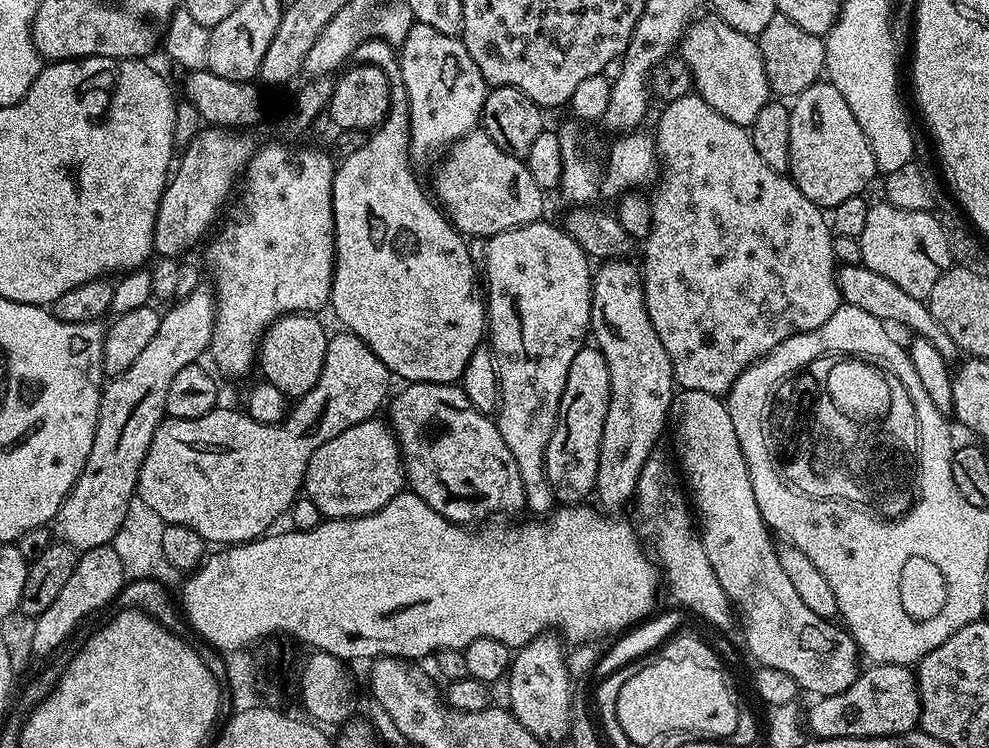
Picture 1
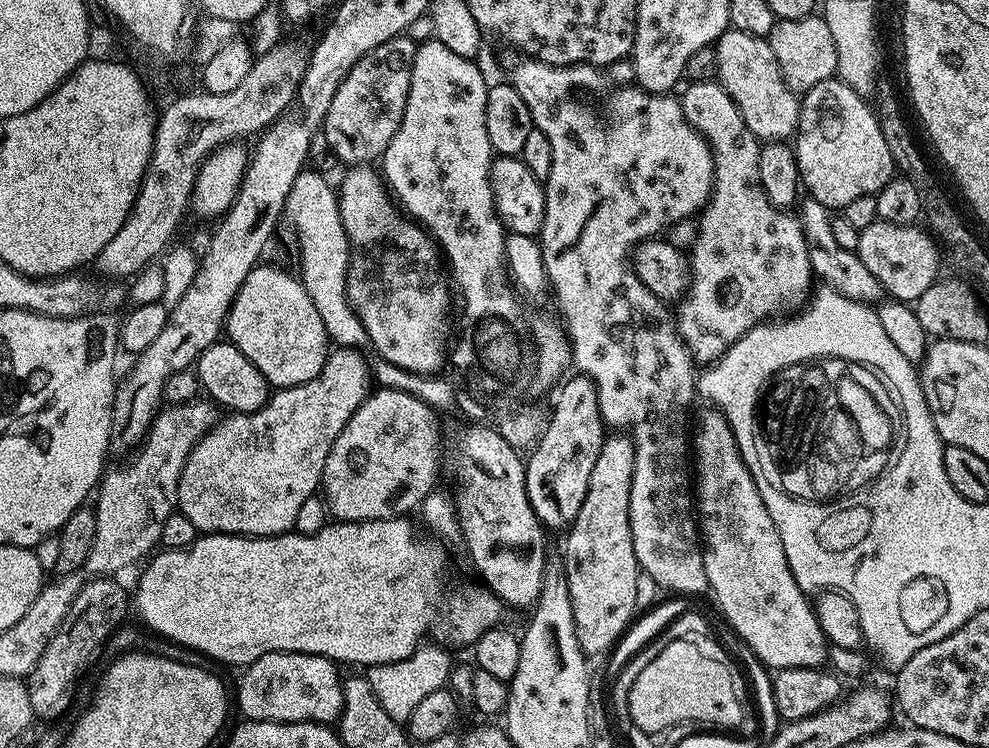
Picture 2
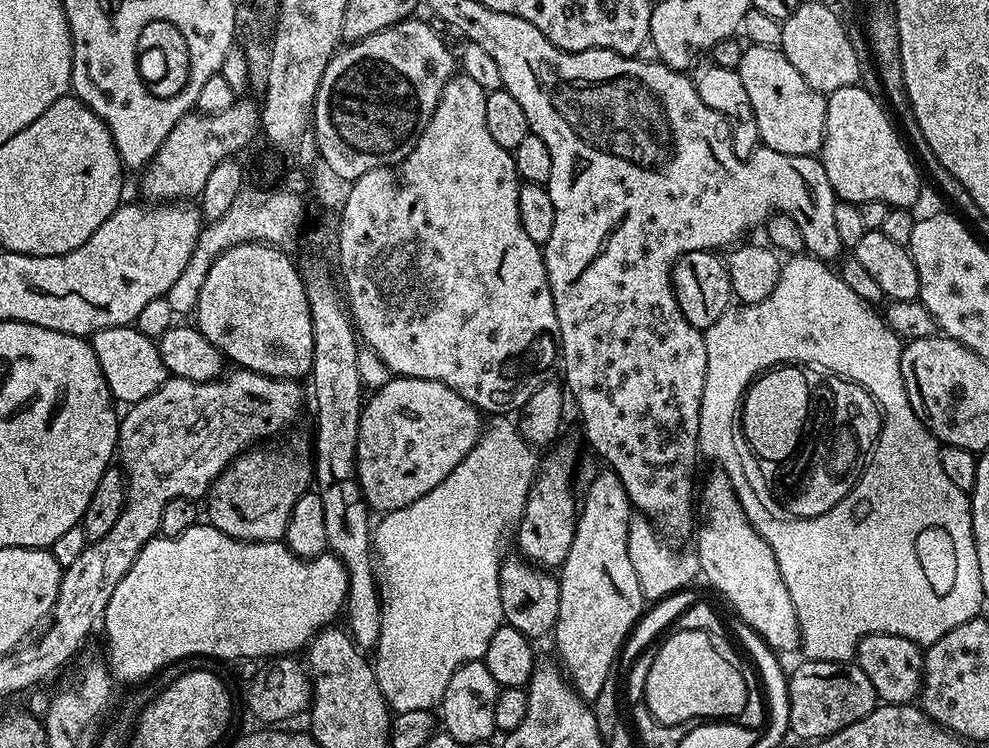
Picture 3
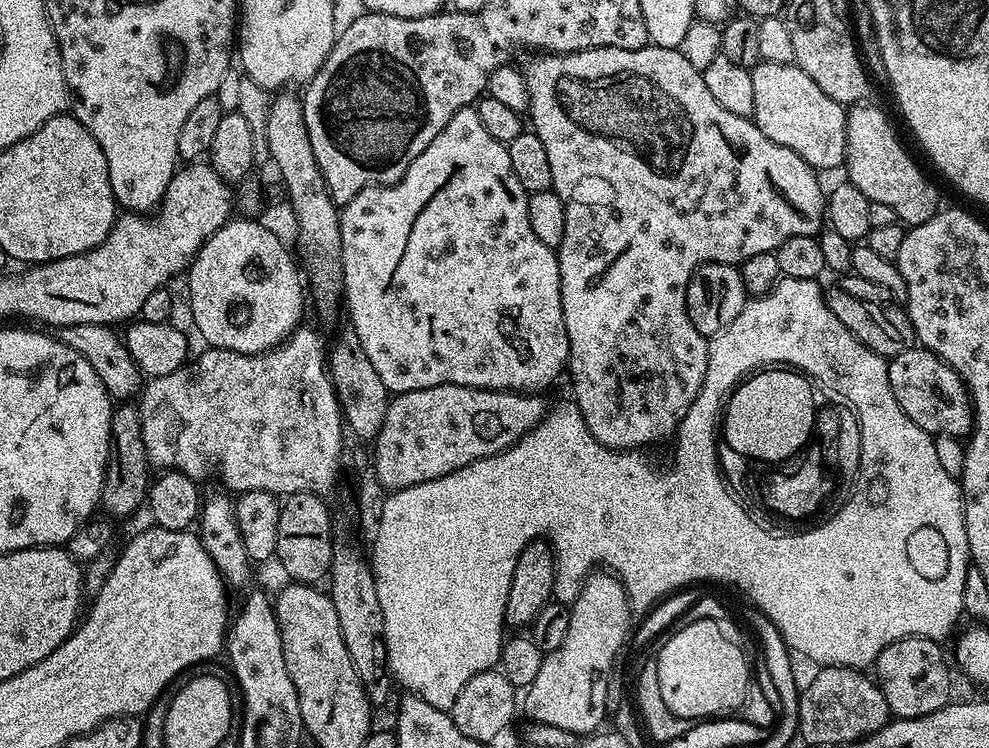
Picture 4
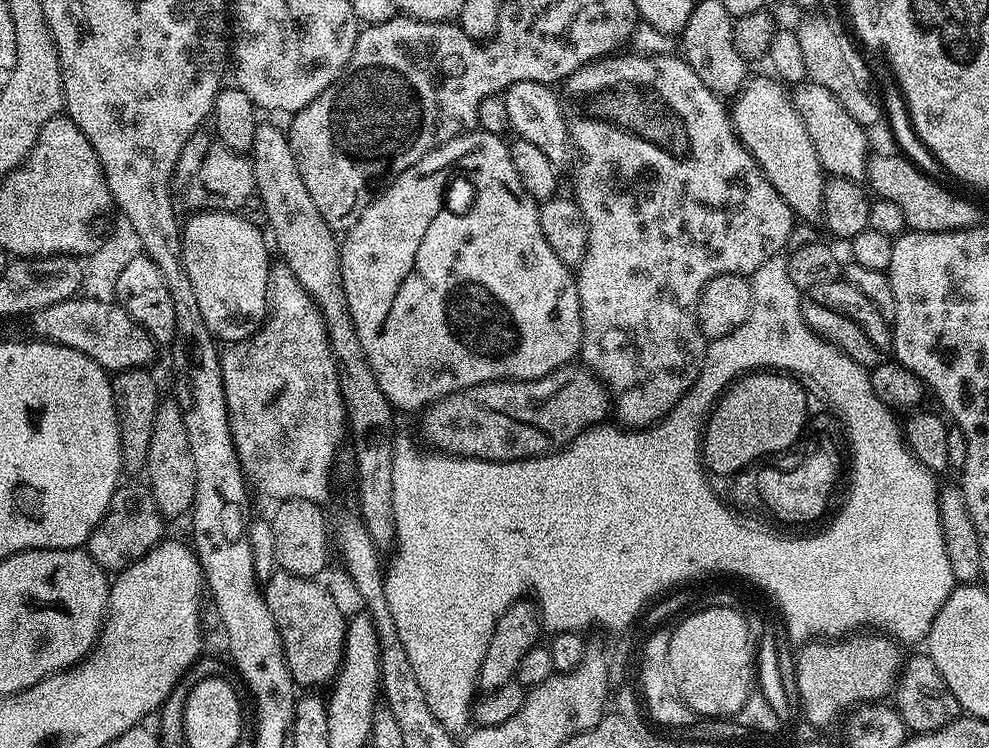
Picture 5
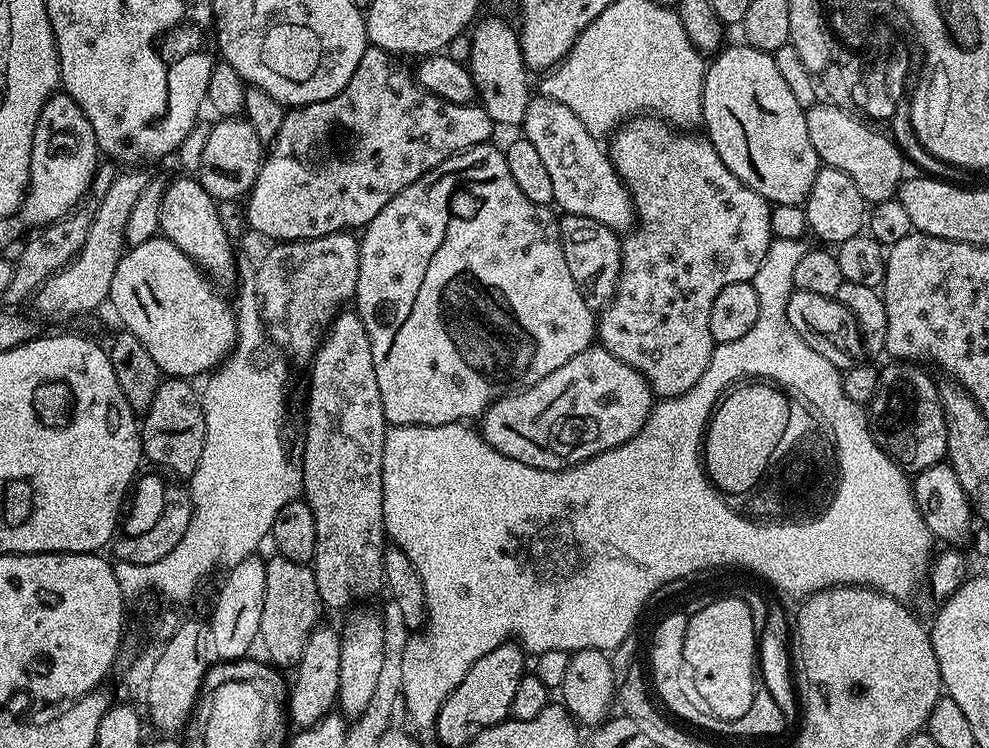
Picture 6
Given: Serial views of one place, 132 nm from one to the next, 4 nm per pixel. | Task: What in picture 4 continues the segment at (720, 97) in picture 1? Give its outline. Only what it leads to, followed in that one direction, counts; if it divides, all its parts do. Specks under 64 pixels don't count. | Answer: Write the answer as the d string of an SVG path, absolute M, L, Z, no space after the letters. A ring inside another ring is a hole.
M761 62L751 69L754 82L754 110L752 116L762 134L778 146L794 150L814 170L836 168L846 160L846 122L848 113L845 105L834 102L830 94L822 94L814 78L795 64Z

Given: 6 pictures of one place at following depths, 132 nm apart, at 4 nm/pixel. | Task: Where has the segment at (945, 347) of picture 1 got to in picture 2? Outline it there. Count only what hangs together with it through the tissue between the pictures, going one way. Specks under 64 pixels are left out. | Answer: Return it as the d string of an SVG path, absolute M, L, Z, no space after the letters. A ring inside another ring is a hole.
M811 198L805 199L805 201L804 209L802 209L802 204L798 215L801 224L804 225L804 237L815 279L823 287L842 294L842 298L850 298L859 304L872 306L885 299L884 287L880 285L878 278L874 278L874 274L870 274L870 270L866 270L866 266L860 261L859 256L855 252L838 246L838 242L834 238L832 221L829 219L829 209L824 208L819 202Z

